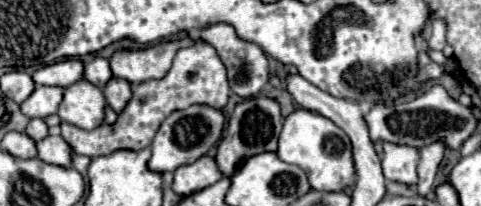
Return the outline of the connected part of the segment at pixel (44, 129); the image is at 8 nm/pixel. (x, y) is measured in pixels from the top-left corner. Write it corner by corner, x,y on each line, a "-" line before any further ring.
34,118
34,120
30,120
30,124
26,128
26,134
38,142
38,140
48,136
48,126
46,126
46,122
42,118

